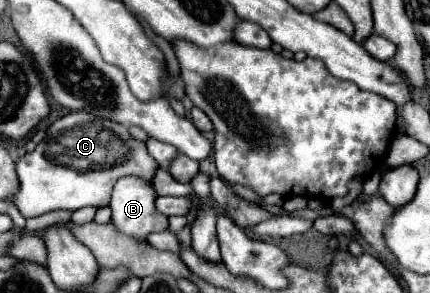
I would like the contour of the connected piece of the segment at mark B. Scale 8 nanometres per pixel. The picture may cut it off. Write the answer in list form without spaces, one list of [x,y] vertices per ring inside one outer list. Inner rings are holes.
[[[122,177],[110,199],[114,227],[130,237],[144,239],[152,231],[168,231],[168,217],[154,209],[156,191],[142,177]]]

